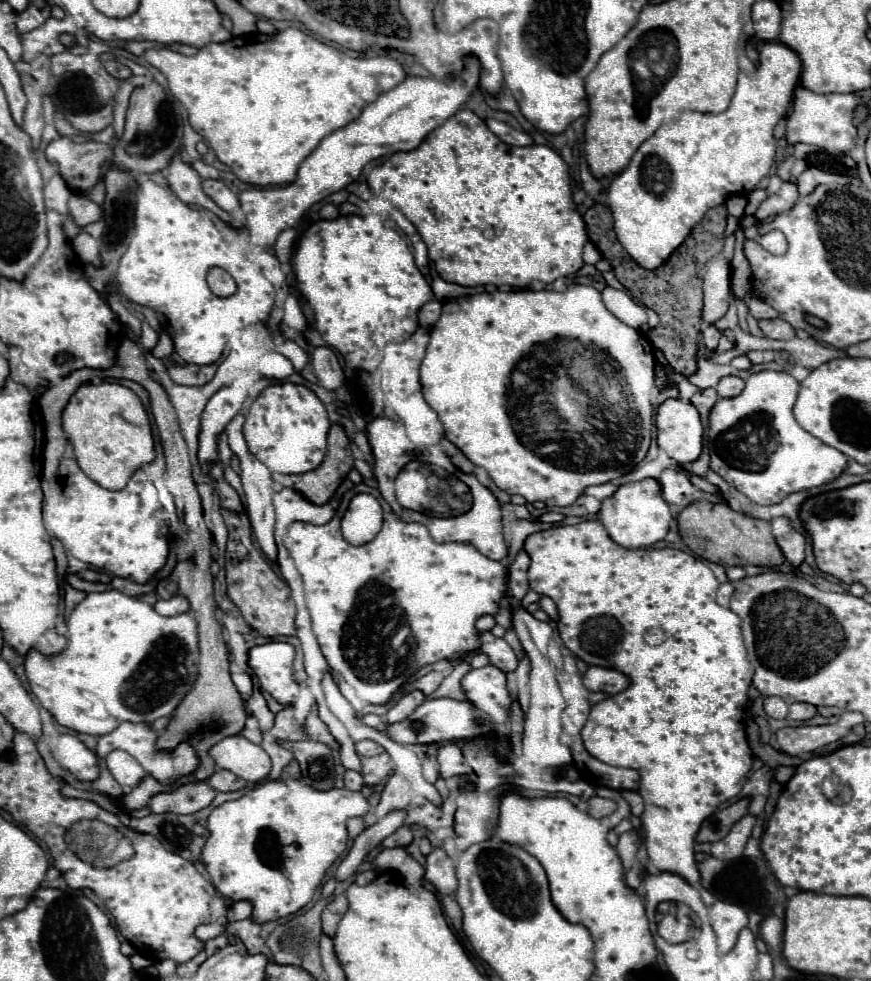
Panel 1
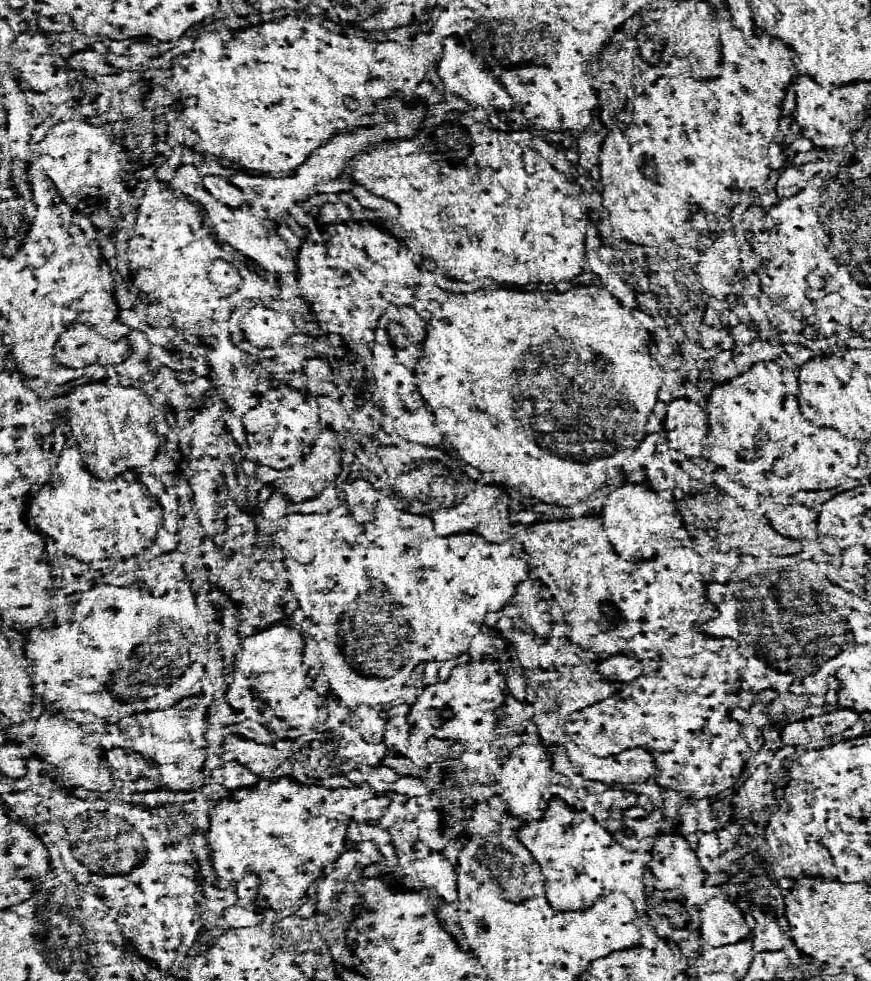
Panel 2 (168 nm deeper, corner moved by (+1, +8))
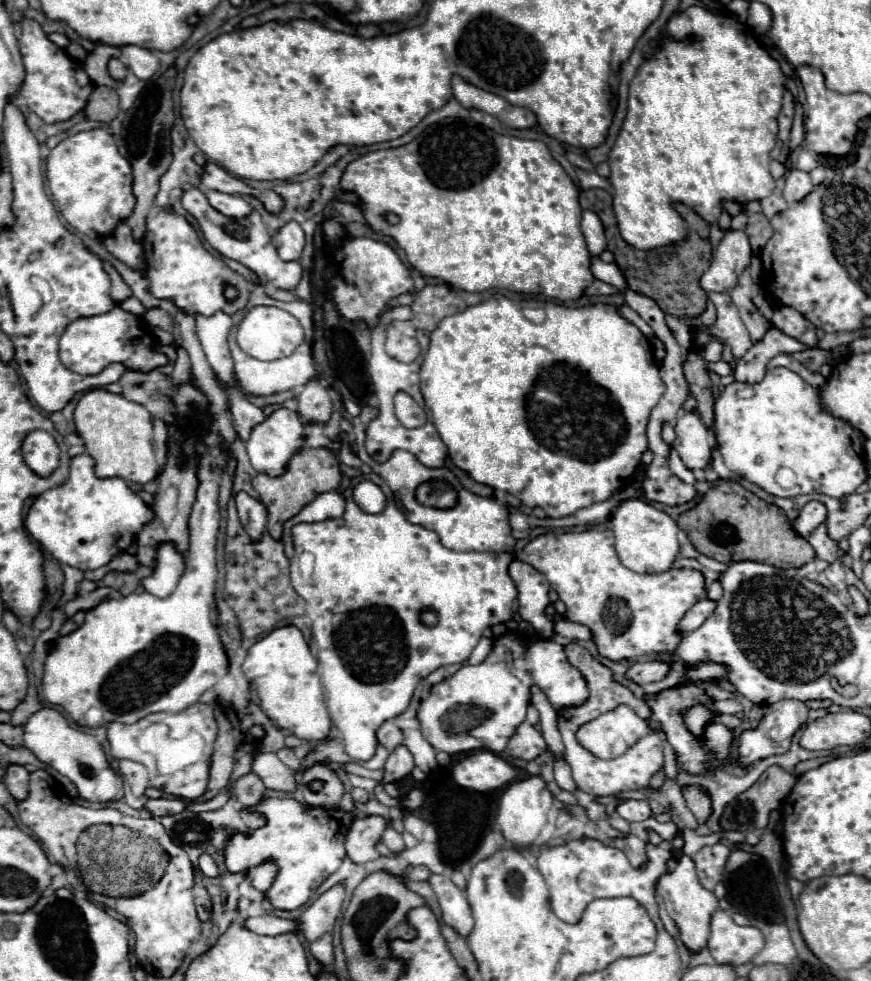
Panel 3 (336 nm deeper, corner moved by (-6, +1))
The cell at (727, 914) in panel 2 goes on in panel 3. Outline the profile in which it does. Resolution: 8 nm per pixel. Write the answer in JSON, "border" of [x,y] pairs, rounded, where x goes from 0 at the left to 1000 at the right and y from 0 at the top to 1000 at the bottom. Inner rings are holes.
{"border":[[[830,928],[819,932],[812,966],[823,983],[858,983],[876,964],[876,952],[867,944],[848,944]]]}

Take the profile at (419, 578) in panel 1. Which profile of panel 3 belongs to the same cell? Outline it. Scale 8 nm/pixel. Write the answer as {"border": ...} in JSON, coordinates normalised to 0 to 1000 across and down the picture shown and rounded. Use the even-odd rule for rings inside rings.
{"border":[[[428,481],[412,487],[437,495],[444,506],[442,520],[437,524],[421,524],[405,512],[403,502],[396,502],[398,518],[392,528],[362,534],[341,534],[336,538],[339,567],[334,569],[334,595],[352,614],[352,628],[357,630],[366,687],[380,734],[392,746],[396,767],[405,775],[419,777],[431,771],[435,760],[433,742],[442,734],[449,734],[467,724],[474,703],[483,691],[493,689],[504,679],[536,675],[557,640],[587,632],[587,618],[594,610],[594,599],[582,583],[589,565],[515,561],[506,555],[499,542],[472,534],[463,526],[440,487]],[[490,618],[504,626],[504,634],[495,640],[481,634],[481,624]]]}

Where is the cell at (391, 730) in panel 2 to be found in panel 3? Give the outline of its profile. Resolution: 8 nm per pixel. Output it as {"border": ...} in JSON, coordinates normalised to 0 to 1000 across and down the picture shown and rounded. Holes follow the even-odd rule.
{"border":[[[458,760],[449,767],[449,771],[444,773],[442,781],[440,781],[440,795],[437,799],[444,799],[444,797],[458,797],[460,793],[465,793],[472,785],[474,785],[474,771],[472,767],[465,762],[465,760]]]}

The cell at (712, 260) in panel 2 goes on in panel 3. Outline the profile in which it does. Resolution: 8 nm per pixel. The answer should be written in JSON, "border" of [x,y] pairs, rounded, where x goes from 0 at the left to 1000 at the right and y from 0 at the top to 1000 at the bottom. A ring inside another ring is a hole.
{"border":[[[855,234],[832,236],[814,275],[803,285],[805,294],[809,298],[835,298],[846,290],[851,277],[860,271],[860,265],[862,251]]]}

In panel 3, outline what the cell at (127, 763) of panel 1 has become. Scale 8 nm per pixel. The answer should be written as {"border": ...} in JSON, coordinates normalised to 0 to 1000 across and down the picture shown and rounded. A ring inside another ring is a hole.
{"border":[[[139,775],[137,777],[137,789],[141,791],[141,795],[150,801],[155,811],[164,811],[166,803],[171,801],[171,791],[169,791],[169,783],[160,777],[153,775]]]}

